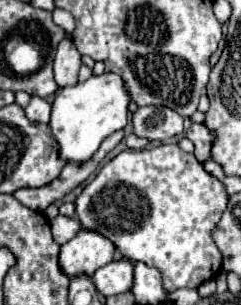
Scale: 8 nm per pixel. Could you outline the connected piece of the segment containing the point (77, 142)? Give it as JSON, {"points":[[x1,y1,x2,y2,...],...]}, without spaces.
{"points":[[103,73,99,77,89,77,85,83,61,87,55,93,49,121,51,133,59,143,59,157,67,163,87,163,103,139,127,125,127,105,127,89,123,85,123,79,115,73]]}

